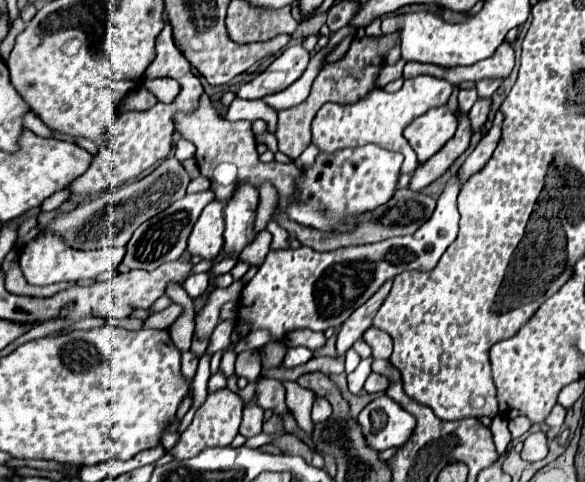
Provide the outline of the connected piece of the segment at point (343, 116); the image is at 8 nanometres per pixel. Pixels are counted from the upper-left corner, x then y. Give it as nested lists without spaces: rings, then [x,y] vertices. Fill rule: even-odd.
[[[419,75],[413,79],[405,79],[403,87],[397,93],[385,93],[381,89],[373,89],[365,99],[351,105],[325,103],[317,111],[311,123],[313,145],[317,145],[321,153],[333,153],[347,147],[359,147],[359,141],[371,141],[373,145],[379,145],[383,149],[399,151],[405,157],[401,173],[413,173],[417,167],[417,155],[413,153],[411,145],[405,141],[403,129],[405,125],[409,125],[409,121],[417,119],[421,113],[427,113],[431,107],[447,105],[451,91],[453,85],[449,81],[429,75]]]

